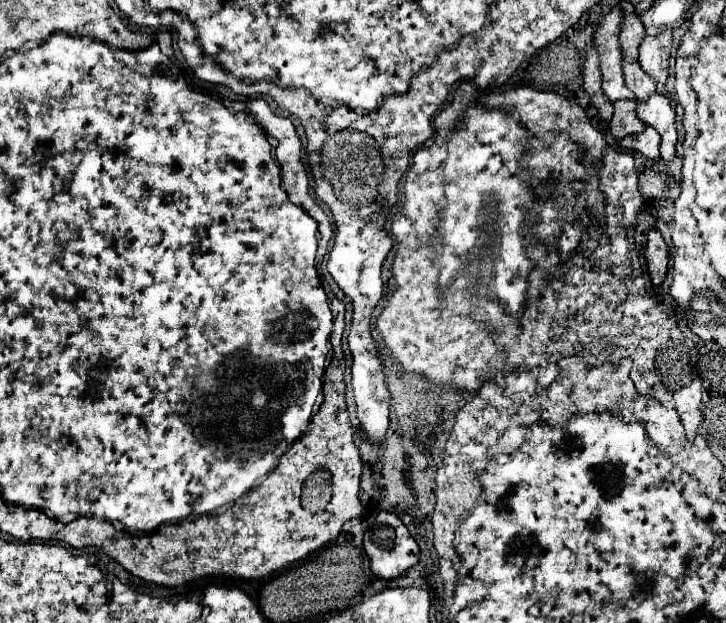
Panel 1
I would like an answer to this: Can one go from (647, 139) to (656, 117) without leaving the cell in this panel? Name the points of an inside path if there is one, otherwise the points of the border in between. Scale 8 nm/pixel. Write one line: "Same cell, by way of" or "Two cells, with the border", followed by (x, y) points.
Two cells, with the border (645, 125), (649, 124), (652, 128), (655, 128), (661, 136), (659, 145), (660, 157)

